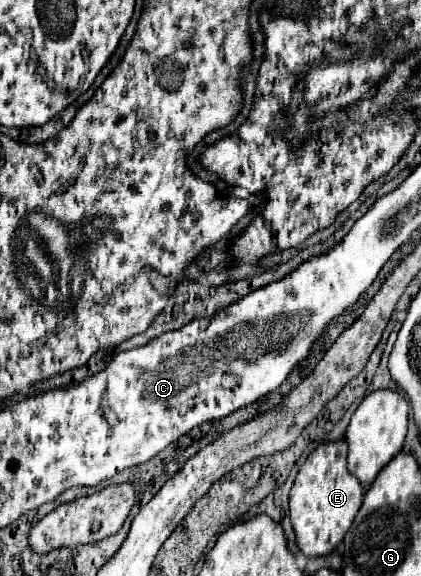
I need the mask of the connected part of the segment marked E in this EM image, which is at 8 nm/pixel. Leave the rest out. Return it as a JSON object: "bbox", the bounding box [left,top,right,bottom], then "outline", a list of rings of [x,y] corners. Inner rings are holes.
{"bbox":[290,440,362,556],"outline":[[[346,440],[320,444],[302,464],[290,490],[290,520],[296,534],[296,544],[304,556],[326,556],[350,530],[356,512],[362,504],[362,486],[346,468]]]}

